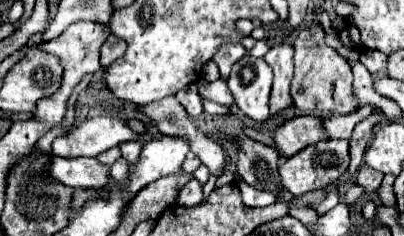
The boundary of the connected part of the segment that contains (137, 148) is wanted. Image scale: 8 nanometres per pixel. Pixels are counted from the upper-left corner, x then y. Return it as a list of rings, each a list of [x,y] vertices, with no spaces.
[[[128,141],[119,145],[122,157],[125,158],[129,163],[133,164],[137,162],[137,158],[141,152],[143,143],[140,141]]]

